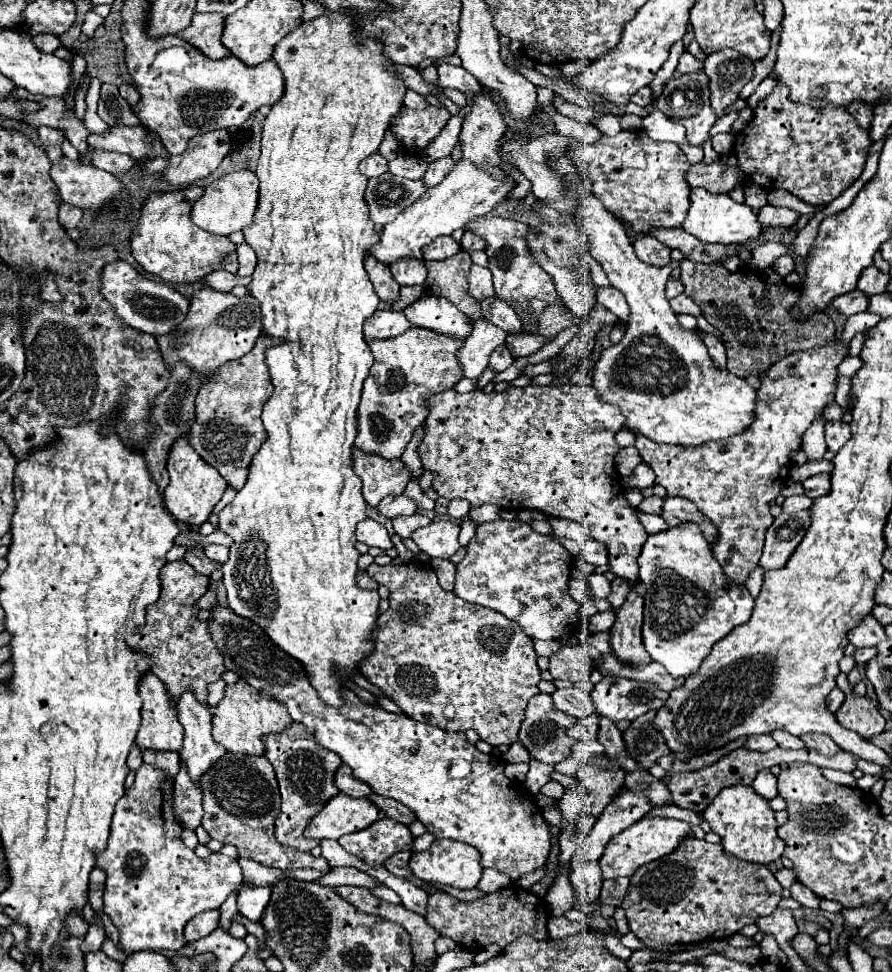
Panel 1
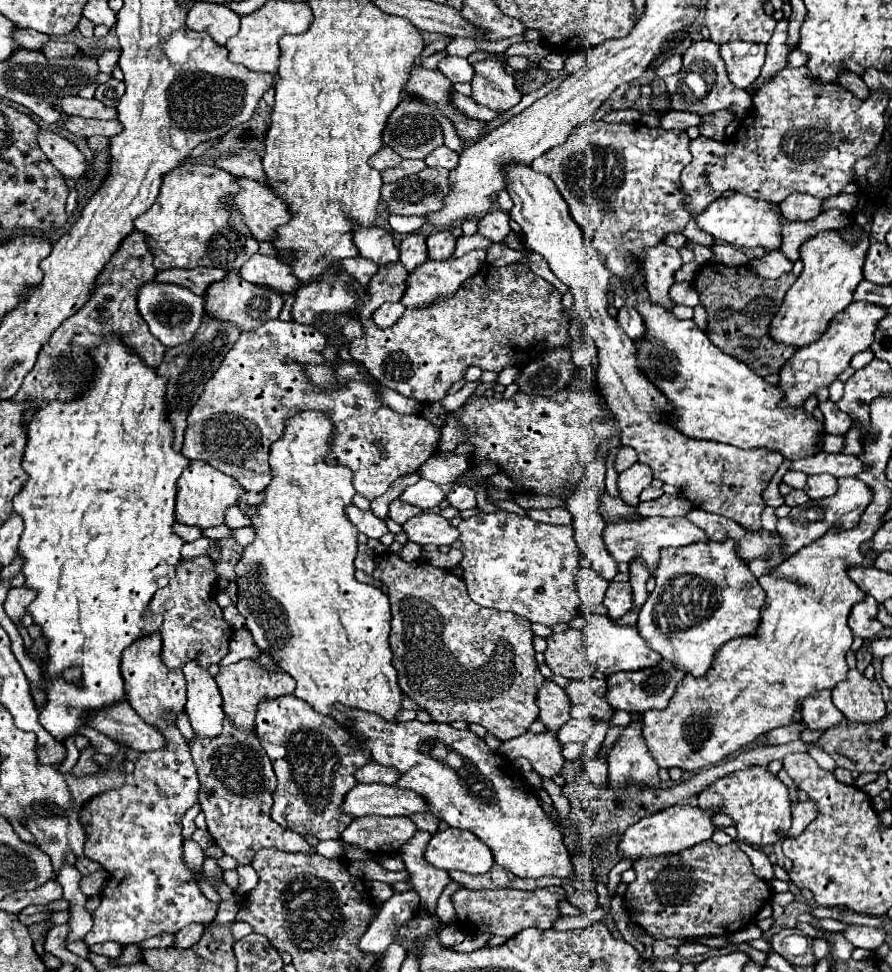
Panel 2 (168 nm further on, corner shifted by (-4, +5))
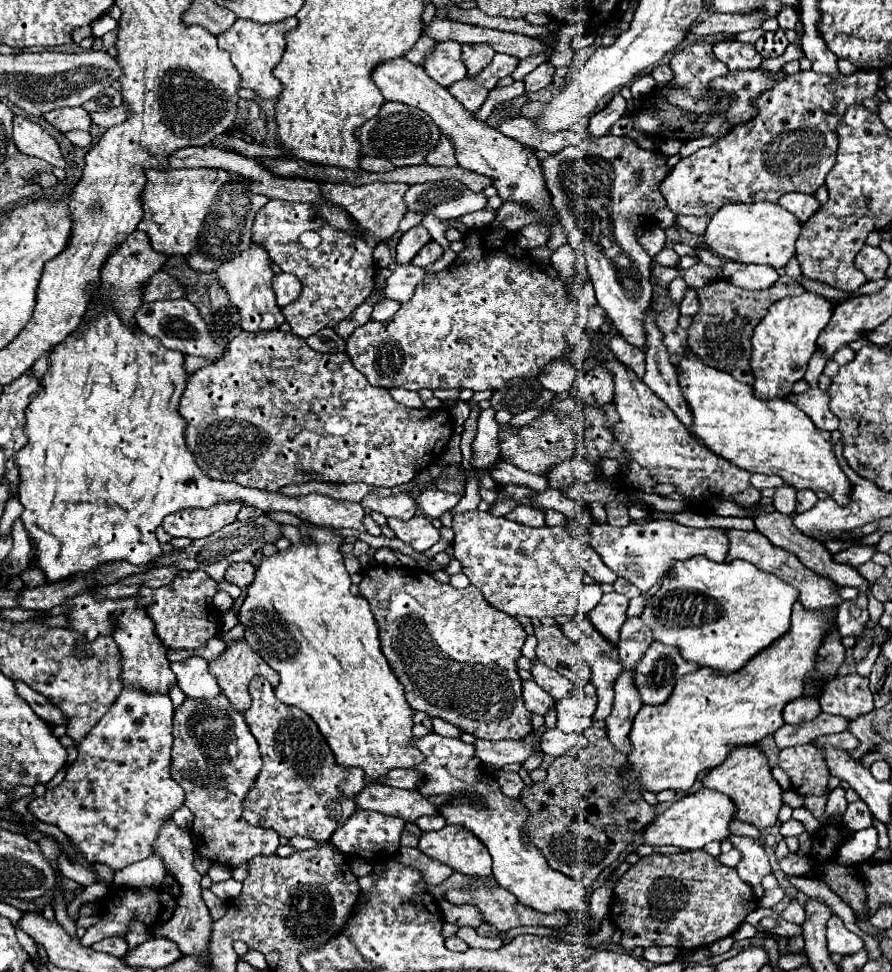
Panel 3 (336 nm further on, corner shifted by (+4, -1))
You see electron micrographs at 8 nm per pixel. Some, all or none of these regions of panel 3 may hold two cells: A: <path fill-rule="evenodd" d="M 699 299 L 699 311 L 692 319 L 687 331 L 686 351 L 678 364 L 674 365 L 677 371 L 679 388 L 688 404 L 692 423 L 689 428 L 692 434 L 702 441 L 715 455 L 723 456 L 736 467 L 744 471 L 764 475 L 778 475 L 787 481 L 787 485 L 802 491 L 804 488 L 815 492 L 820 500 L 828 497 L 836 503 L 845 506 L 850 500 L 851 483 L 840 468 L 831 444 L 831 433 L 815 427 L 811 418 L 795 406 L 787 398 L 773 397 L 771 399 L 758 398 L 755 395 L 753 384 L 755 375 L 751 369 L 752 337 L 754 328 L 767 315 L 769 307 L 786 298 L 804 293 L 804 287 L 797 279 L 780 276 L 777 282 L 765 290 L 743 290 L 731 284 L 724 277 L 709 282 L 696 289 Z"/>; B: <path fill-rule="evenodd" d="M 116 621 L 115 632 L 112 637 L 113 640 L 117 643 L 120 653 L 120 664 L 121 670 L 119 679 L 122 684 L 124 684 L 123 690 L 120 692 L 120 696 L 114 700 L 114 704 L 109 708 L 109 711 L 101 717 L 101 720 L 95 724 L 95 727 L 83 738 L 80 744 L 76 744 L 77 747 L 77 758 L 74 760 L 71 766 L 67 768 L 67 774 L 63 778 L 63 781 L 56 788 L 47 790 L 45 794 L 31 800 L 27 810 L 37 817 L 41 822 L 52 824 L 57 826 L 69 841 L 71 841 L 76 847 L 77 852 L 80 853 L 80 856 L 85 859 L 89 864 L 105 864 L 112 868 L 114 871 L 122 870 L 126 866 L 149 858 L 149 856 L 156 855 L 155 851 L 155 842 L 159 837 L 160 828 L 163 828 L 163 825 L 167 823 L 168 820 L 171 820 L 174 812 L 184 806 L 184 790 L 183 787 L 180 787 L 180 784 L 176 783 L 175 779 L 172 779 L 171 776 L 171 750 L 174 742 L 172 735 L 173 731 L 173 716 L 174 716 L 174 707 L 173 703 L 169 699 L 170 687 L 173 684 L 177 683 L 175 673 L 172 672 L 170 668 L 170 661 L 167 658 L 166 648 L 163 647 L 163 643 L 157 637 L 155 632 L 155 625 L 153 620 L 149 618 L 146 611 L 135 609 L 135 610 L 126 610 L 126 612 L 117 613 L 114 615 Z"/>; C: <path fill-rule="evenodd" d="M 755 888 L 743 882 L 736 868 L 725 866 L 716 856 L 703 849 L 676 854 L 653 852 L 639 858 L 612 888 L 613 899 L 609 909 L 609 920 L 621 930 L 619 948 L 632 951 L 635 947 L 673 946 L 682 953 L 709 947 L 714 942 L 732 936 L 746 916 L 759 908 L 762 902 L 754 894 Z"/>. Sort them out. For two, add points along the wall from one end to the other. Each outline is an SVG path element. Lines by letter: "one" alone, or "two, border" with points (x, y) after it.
A: two, border (688, 346), (704, 363), (716, 369), (727, 371), (739, 381), (752, 385)
B: two, border (124, 687), (129, 685), (147, 692), (161, 692), (168, 695)
C: one

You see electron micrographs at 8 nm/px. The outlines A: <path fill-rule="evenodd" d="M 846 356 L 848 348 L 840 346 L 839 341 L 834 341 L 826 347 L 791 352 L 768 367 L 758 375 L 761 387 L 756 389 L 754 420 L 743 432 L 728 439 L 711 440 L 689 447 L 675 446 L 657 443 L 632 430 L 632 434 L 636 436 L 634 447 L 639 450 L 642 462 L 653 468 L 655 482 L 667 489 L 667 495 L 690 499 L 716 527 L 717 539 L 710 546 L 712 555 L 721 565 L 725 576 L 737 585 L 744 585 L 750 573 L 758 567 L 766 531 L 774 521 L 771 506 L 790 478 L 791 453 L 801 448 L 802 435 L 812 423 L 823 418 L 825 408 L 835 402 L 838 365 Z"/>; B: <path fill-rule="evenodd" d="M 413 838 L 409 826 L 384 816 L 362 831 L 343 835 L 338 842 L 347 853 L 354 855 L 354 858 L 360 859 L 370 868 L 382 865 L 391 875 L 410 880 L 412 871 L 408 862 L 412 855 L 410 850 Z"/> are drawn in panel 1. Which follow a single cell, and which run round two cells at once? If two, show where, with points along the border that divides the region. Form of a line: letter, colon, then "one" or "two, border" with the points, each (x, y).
A: one
B: two, border (409, 851), (401, 850), (394, 852), (382, 864)

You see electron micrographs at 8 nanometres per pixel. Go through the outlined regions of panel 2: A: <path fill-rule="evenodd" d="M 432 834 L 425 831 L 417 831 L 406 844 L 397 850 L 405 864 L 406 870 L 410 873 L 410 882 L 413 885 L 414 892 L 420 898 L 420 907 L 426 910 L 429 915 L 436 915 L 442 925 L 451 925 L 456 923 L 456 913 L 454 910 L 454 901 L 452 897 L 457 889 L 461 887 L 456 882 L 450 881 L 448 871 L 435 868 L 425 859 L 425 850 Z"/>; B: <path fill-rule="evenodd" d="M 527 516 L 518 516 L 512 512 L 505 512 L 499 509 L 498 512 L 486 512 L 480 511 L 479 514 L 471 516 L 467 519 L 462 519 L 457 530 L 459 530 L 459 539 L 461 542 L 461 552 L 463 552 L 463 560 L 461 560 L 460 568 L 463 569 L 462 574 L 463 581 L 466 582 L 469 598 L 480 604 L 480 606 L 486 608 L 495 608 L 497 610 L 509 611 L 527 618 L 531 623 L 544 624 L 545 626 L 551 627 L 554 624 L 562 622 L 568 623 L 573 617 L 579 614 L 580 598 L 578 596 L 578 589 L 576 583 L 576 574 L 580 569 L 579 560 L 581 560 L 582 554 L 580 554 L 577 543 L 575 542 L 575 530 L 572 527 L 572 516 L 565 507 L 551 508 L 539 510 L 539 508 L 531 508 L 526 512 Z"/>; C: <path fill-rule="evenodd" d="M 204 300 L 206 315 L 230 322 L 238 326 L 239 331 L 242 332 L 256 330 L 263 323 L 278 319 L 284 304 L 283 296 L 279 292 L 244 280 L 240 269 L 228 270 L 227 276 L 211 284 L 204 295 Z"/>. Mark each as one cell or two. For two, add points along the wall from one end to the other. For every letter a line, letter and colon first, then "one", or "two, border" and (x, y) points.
A: two, border (450, 881), (442, 889), (436, 900), (436, 914)
B: two, border (527, 516), (540, 522), (571, 526)
C: one

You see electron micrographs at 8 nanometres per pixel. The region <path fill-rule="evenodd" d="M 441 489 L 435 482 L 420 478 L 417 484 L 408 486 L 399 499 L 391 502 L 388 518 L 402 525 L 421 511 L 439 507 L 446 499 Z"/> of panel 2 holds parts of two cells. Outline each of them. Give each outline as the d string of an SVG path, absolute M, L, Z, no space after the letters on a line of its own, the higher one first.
M420 478L417 484L408 486L402 492L400 499L413 506L419 506L419 508L422 508L422 511L431 510L439 507L446 499L441 489L435 482Z
M400 498L393 500L390 505L388 518L400 525L407 523L410 518L418 516L422 511L419 506L408 504L408 502L404 502Z

